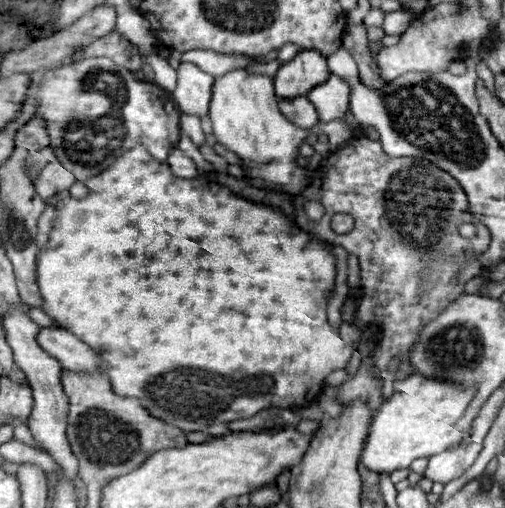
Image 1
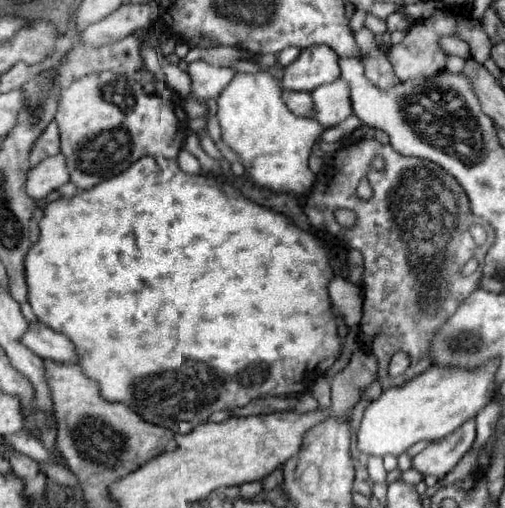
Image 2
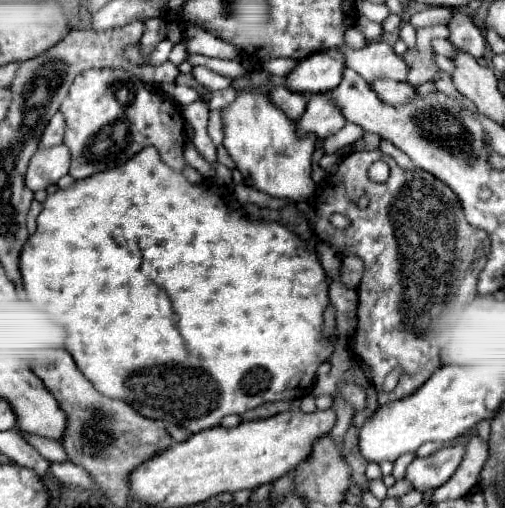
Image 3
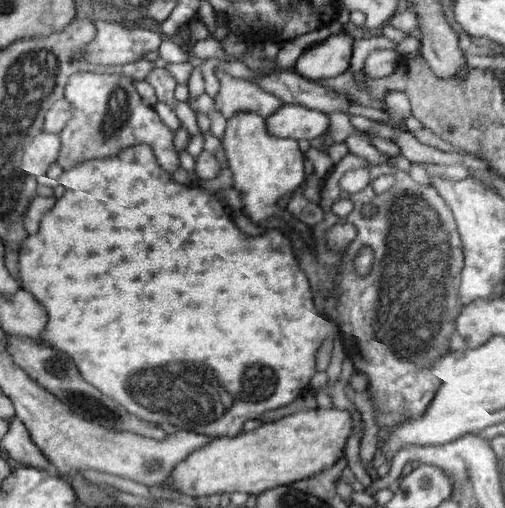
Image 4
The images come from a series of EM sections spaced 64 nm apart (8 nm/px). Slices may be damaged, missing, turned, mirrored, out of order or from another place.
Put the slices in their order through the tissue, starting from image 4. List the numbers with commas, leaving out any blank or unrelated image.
4, 3, 2, 1

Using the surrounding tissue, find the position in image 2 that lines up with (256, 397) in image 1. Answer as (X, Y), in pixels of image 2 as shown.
(249, 386)

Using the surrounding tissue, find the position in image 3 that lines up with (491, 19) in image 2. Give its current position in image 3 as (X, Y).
(491, 26)

